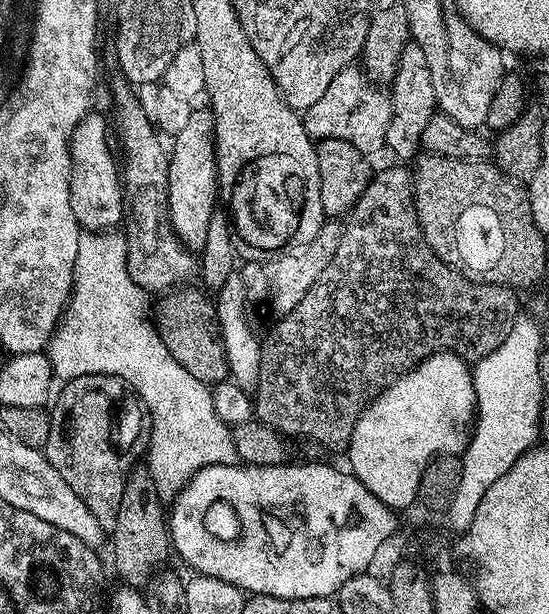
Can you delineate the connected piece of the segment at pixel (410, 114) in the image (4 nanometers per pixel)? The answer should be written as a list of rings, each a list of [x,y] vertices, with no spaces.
[[[409,41],[395,66],[395,76],[389,84],[391,96],[391,128],[387,131],[386,150],[396,155],[396,160],[414,160],[420,154],[425,125],[437,114],[433,81],[429,77],[429,60],[414,41]]]

